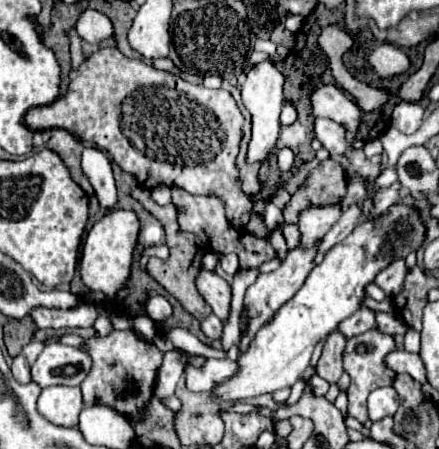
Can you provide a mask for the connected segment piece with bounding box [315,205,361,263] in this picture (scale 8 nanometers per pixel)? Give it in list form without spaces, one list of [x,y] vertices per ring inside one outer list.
[[[351,205],[349,209],[345,209],[345,213],[339,217],[339,221],[337,221],[337,223],[331,227],[331,231],[323,237],[323,243],[321,243],[321,247],[319,247],[319,255],[317,255],[315,263],[321,263],[321,259],[325,257],[325,253],[327,253],[333,245],[341,243],[341,241],[355,229],[355,225],[359,223],[359,211],[361,211],[361,205]]]

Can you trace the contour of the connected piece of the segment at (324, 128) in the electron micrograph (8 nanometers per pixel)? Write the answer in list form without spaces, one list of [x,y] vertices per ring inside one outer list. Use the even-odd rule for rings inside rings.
[[[315,119],[315,137],[327,151],[331,151],[331,155],[343,155],[347,151],[345,131],[331,119]]]

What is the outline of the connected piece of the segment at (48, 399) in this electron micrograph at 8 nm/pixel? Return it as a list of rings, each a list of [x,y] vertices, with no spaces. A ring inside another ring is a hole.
[[[45,387],[37,401],[39,413],[55,425],[77,427],[79,411],[83,409],[79,387]]]

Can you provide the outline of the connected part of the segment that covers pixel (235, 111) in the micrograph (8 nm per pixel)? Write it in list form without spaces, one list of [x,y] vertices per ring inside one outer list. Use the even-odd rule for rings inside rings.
[[[117,47],[97,49],[77,69],[71,69],[65,95],[51,105],[33,107],[25,117],[25,123],[33,131],[59,127],[83,141],[107,149],[113,155],[113,161],[123,171],[131,173],[143,189],[167,185],[185,189],[191,195],[219,195],[225,205],[225,215],[235,229],[243,229],[253,213],[253,201],[243,193],[239,169],[235,165],[243,137],[243,121],[245,119],[229,91],[191,85],[179,75],[159,71],[141,59],[127,59]]]

